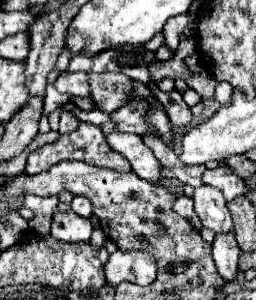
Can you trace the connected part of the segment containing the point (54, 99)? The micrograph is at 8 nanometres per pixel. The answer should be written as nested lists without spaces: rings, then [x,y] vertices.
[[[52,70],[48,74],[48,88],[46,88],[46,98],[44,98],[44,114],[50,114],[54,110],[58,110],[60,106],[64,106],[66,102],[70,102],[71,96],[68,94],[60,94],[56,88],[54,88],[54,82],[56,78],[60,76],[58,70]]]

